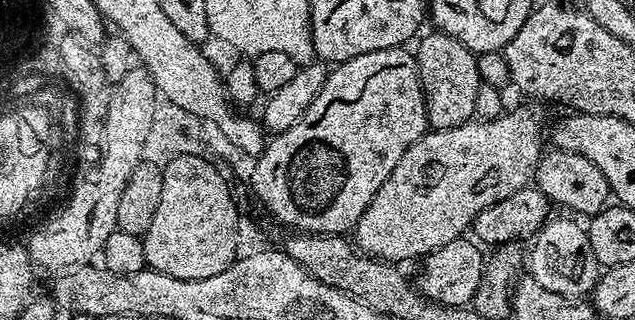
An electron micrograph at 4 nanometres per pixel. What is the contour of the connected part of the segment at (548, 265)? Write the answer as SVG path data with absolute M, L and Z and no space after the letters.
M565 217L546 221L544 229L532 238L533 246L527 249L527 273L547 291L555 291L555 295L584 298L596 289L603 267L595 259L595 251L591 251L586 226L577 222L580 220Z

